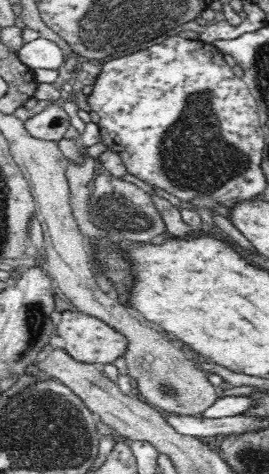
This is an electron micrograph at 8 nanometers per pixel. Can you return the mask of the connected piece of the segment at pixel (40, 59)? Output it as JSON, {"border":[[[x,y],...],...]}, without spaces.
{"border":[[[41,37],[23,44],[17,52],[21,62],[33,69],[59,69],[66,59],[55,42]]]}

